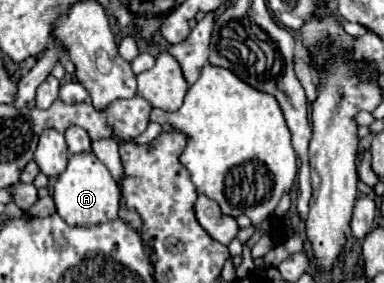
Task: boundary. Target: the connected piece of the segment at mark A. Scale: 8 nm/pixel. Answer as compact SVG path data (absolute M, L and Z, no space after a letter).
M75 153L69 155L65 171L57 177L53 187L53 201L57 213L69 225L95 225L101 221L117 219L121 189L113 181L107 167L93 153Z

